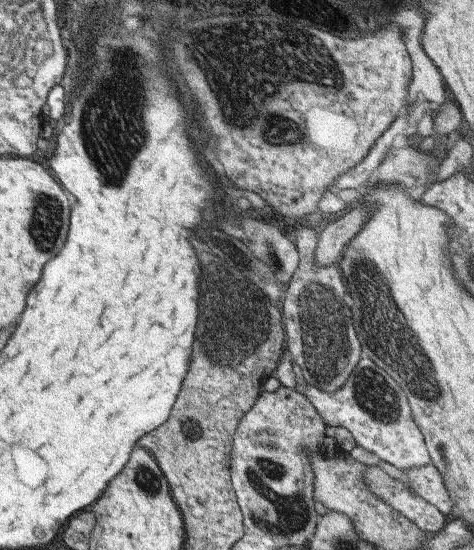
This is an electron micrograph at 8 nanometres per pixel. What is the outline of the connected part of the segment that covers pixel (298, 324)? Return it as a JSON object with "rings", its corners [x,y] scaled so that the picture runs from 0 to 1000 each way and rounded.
{"rings":[[[633,400],[624,402],[624,458],[629,465],[627,489],[616,496],[608,515],[603,515],[603,529],[595,545],[595,585],[601,587],[603,600],[603,629],[608,640],[616,647],[616,658],[633,667],[637,687],[654,705],[677,711],[700,713],[713,709],[722,696],[730,696],[730,689],[741,680],[745,669],[753,662],[759,647],[764,647],[759,618],[751,618],[745,585],[745,571],[738,571],[734,553],[726,549],[726,524],[722,524],[722,505],[717,505],[715,480],[686,484],[673,487],[665,480],[665,456],[669,438],[675,431],[667,425],[667,418],[637,411]]]}

